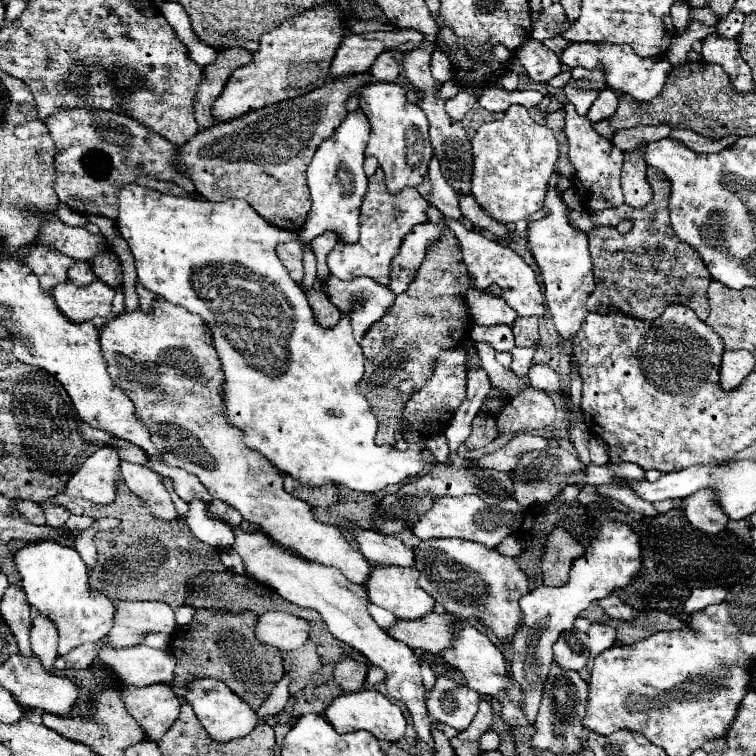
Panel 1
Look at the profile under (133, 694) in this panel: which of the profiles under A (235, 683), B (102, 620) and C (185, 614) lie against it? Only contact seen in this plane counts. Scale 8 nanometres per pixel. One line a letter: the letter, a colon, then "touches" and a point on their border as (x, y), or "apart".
A: touches (175, 692)
B: apart
C: apart

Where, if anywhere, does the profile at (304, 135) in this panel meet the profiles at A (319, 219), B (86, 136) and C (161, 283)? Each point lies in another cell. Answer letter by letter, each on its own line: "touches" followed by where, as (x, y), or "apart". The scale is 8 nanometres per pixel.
A: touches (307, 168)
B: touches (183, 172)
C: touches (253, 209)

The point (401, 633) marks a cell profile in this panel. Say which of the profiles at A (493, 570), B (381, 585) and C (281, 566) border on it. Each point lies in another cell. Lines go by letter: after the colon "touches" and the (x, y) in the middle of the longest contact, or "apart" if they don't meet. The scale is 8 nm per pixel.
A: touches (450, 613)
B: touches (418, 617)
C: touches (399, 640)

